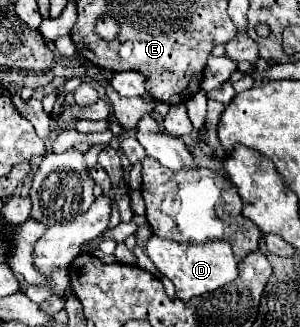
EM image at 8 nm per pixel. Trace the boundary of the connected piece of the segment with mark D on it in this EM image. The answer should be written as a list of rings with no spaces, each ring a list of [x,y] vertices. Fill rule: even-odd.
[[[151,236],[147,246],[147,256],[157,266],[161,274],[165,274],[175,284],[175,294],[181,300],[191,300],[195,296],[213,292],[229,282],[233,282],[237,272],[237,258],[231,250],[231,244],[217,240],[217,242],[205,242],[205,244],[189,244],[189,242],[173,242],[159,236]]]

